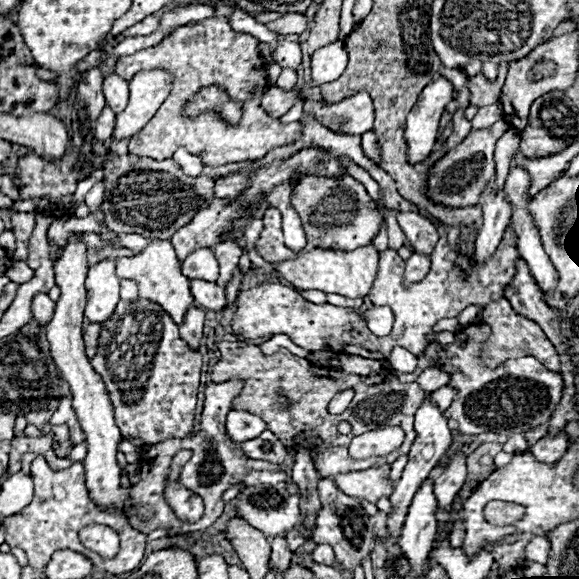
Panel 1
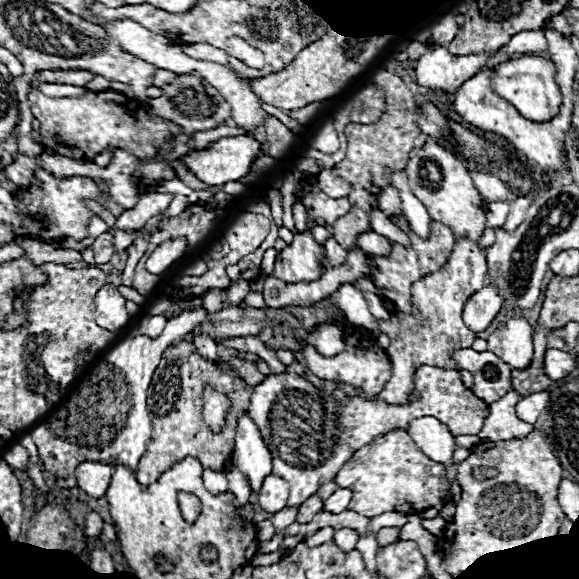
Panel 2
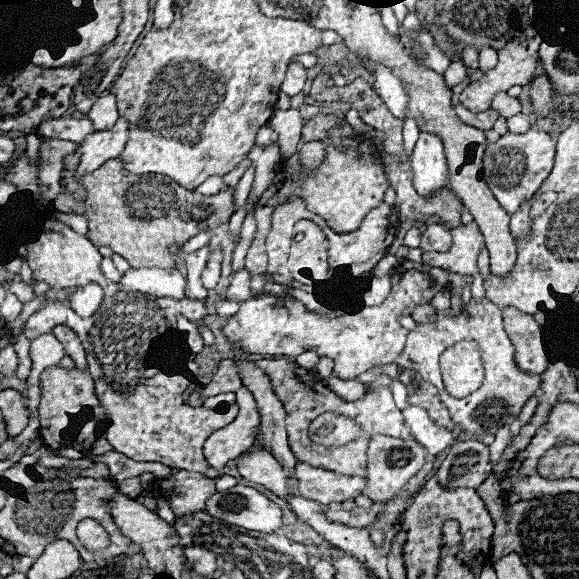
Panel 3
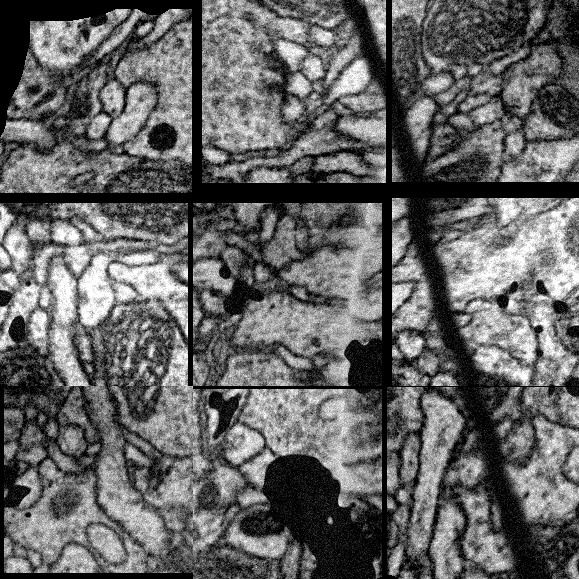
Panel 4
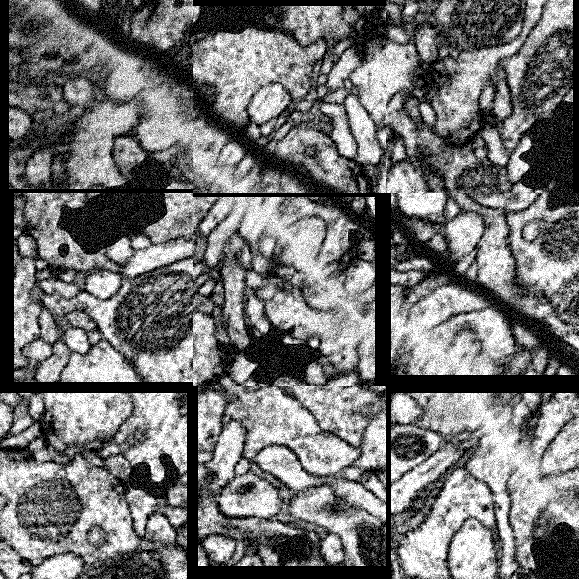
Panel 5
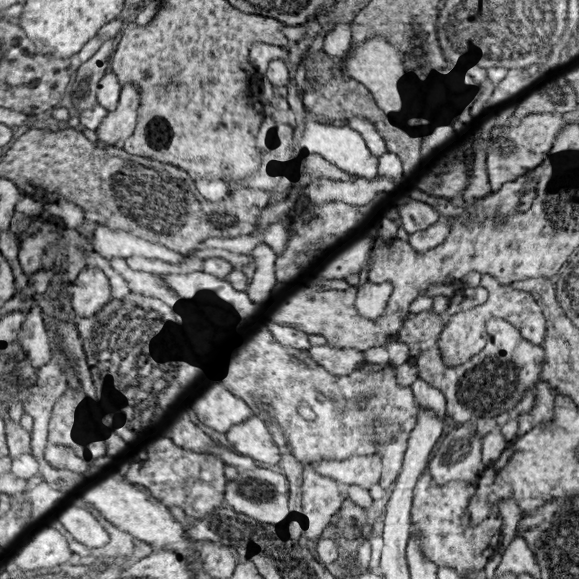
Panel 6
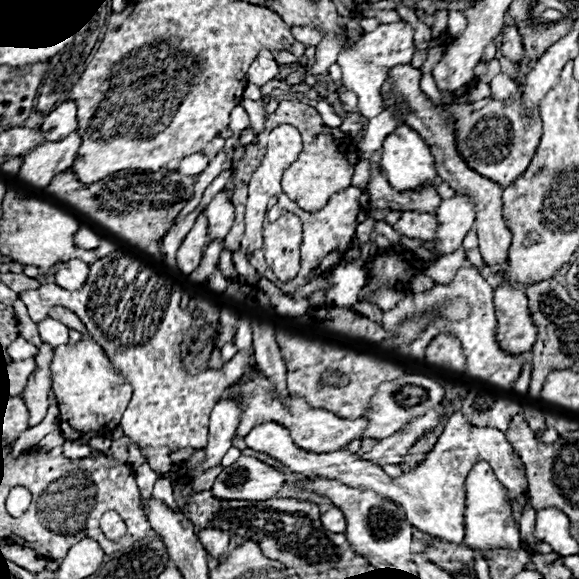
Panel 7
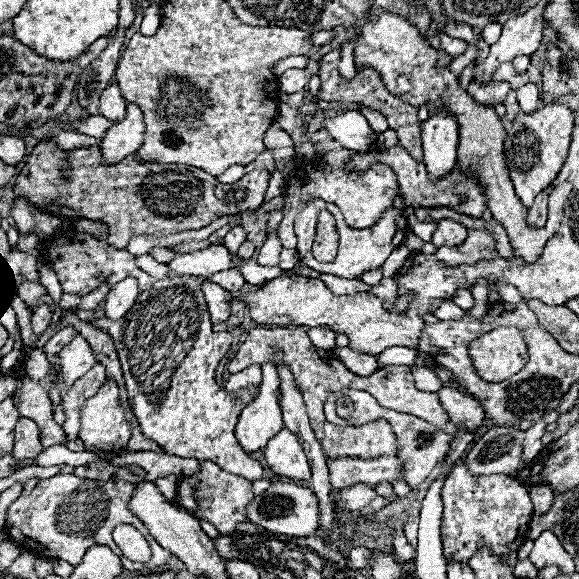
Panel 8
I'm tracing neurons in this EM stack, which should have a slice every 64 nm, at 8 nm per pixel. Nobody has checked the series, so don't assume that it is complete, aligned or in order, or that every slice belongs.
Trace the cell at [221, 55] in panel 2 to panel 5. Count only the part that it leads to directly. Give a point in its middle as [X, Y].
[479, 188]

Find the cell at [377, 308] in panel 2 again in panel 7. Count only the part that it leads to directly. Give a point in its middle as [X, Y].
[139, 326]

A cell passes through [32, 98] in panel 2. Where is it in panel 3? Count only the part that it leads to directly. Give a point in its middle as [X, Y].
[516, 66]

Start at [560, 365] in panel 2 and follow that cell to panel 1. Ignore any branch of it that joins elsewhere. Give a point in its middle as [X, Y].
[213, 578]

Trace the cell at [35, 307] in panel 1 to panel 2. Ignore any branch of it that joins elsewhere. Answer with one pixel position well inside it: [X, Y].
[339, 500]

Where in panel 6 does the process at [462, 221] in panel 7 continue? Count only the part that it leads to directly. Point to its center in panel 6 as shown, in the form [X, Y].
[423, 242]

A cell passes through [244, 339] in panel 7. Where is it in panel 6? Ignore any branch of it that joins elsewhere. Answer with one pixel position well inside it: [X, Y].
[218, 408]

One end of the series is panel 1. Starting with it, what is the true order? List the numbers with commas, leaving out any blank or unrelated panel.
1, 4, 6, 8, 3, 7, 5, 2

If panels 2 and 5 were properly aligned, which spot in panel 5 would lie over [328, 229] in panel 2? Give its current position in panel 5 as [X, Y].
[320, 342]

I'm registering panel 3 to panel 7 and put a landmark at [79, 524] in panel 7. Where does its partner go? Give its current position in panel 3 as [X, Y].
[54, 527]

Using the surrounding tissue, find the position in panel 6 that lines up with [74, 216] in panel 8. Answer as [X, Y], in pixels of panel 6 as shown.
[48, 199]

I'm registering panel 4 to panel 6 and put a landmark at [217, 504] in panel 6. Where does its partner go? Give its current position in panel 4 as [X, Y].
[211, 538]

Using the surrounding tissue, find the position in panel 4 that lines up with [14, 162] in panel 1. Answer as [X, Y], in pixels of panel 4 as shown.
[4, 159]

